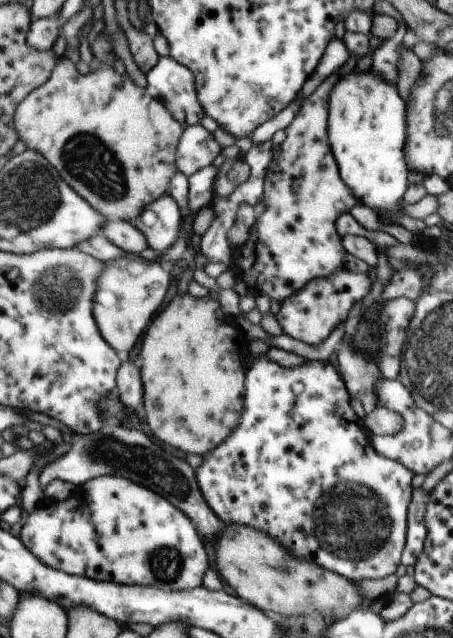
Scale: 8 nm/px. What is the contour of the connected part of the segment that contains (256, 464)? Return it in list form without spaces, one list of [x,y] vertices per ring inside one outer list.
[[[257,338],[249,341],[250,357],[253,361],[249,367],[249,399],[245,399],[245,419],[241,419],[241,427],[233,431],[233,439],[229,439],[225,447],[217,446],[211,453],[202,456],[202,464],[195,473],[205,503],[225,526],[243,525],[257,528],[257,531],[268,532],[273,539],[278,539],[280,544],[284,544],[294,556],[304,559],[307,563],[320,564],[321,567],[355,582],[387,578],[397,571],[401,551],[405,545],[405,533],[408,533],[407,507],[411,501],[411,477],[414,473],[397,460],[387,459],[375,451],[371,443],[372,433],[353,411],[347,385],[329,360],[306,360],[299,367],[286,368],[276,360],[267,359],[269,348],[267,343]]]

